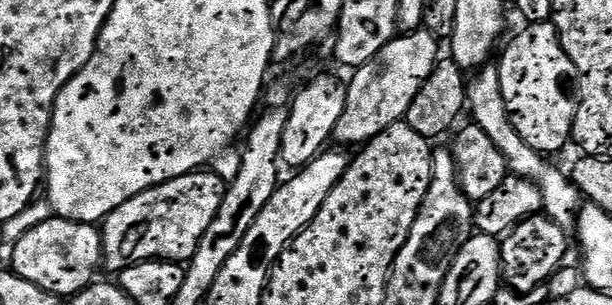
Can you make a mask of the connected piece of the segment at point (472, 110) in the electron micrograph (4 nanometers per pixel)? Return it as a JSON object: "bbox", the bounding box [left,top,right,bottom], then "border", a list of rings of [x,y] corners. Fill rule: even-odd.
{"bbox":[466,66,584,228],"border":[[[497,66],[480,67],[469,76],[466,85],[466,105],[468,115],[474,118],[471,119],[473,126],[484,129],[484,133],[488,133],[492,145],[496,145],[496,149],[500,149],[500,153],[506,158],[509,174],[520,179],[529,179],[540,189],[542,211],[545,216],[560,227],[573,228],[577,224],[578,212],[583,206],[584,196],[567,172],[565,175],[560,168],[553,167],[546,160],[549,158],[544,157],[543,152],[529,147],[520,137],[520,133],[516,133],[508,109],[504,105],[504,97],[500,89],[500,73]]]}

